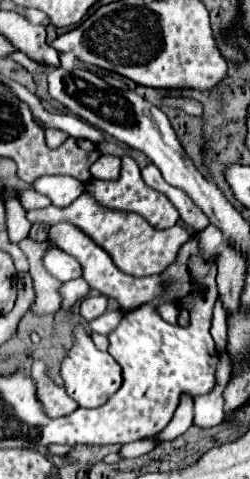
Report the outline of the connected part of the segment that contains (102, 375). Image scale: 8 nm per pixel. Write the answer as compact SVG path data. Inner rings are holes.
M78 324L73 330L74 343L64 358L60 374L64 380L66 392L79 406L83 408L97 408L105 404L119 388L121 388L121 366L109 352L97 350L93 340L87 336L83 326Z

